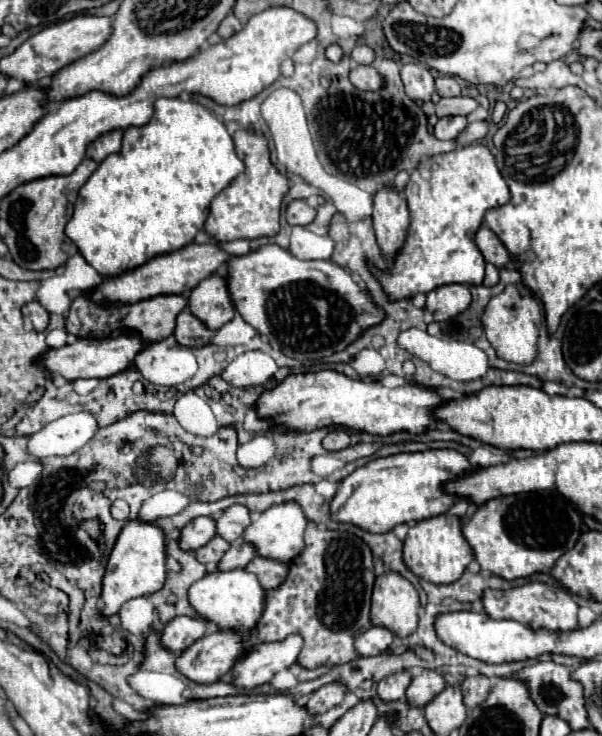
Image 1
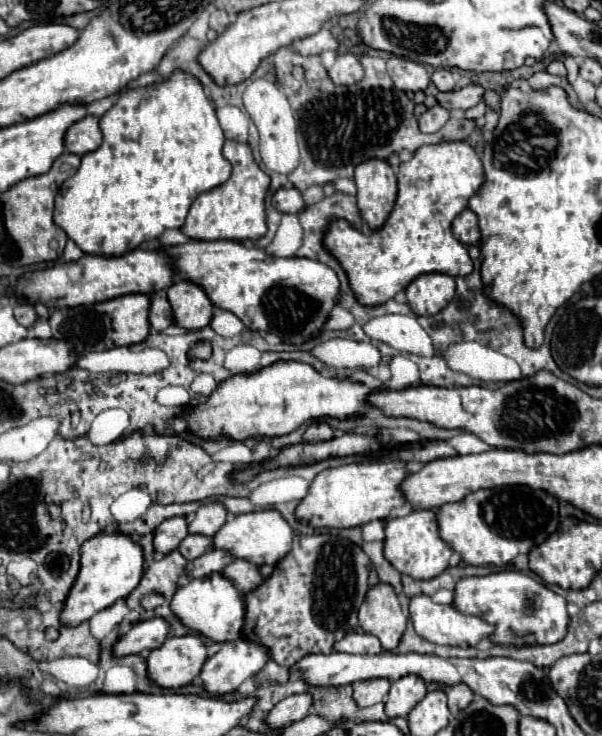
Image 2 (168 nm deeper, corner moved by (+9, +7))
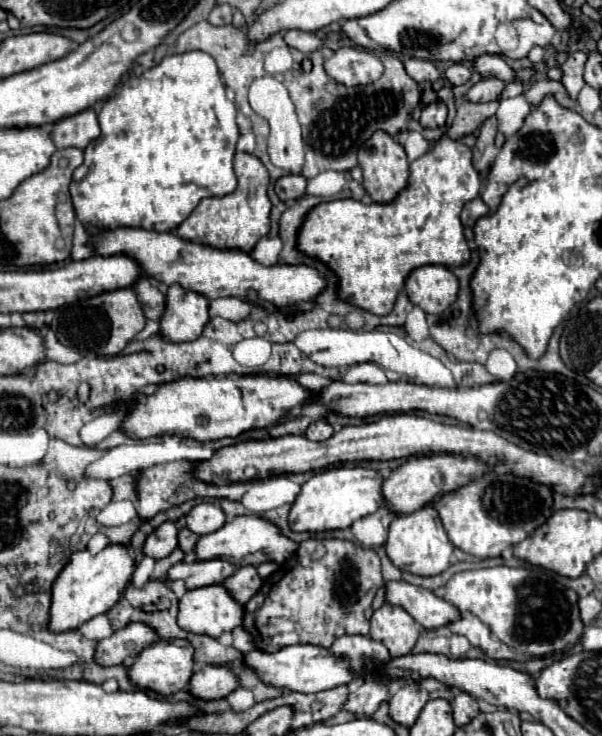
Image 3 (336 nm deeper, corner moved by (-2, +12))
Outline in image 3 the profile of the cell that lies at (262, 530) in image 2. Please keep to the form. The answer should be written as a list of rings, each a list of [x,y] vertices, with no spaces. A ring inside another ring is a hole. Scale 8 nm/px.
[[[235,516],[231,520],[227,520],[227,524],[223,524],[223,528],[205,534],[203,540],[199,540],[199,548],[195,548],[199,560],[213,560],[215,556],[227,556],[227,560],[231,560],[231,564],[235,564],[235,568],[243,566],[243,564],[263,564],[263,562],[285,562],[295,550],[297,550],[297,542],[287,538],[281,528],[277,524],[273,524],[267,518],[261,516]]]

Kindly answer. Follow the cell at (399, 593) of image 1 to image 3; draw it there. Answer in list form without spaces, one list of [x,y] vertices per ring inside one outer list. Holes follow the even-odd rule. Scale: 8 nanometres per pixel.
[[[385,602],[371,616],[369,636],[383,642],[391,656],[405,656],[411,654],[415,640],[419,638],[419,628],[407,610]]]

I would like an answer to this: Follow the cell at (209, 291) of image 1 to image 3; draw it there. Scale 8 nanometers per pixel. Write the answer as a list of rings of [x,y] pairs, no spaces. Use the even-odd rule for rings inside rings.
[[[179,284],[167,290],[167,312],[161,320],[165,340],[195,340],[209,322],[209,300]]]

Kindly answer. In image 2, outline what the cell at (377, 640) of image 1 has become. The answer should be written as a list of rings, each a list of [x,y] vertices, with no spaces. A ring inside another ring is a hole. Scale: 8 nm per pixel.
[[[348,633],[344,639],[336,641],[334,649],[342,653],[366,653],[366,655],[374,655],[382,651],[380,641],[374,635],[366,635],[366,633]]]

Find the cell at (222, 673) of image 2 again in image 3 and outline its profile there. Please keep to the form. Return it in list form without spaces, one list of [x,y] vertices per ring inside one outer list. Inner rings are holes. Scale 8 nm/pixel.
[[[203,664],[195,670],[195,676],[191,678],[191,692],[203,700],[225,698],[235,688],[239,688],[239,678],[229,666]]]

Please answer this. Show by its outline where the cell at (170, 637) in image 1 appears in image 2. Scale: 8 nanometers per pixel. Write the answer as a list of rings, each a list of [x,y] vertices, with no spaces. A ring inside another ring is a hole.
[[[160,617],[138,621],[132,625],[128,633],[122,633],[120,639],[112,645],[112,655],[126,657],[126,655],[138,655],[158,649],[166,641],[168,631],[170,631],[168,623]]]

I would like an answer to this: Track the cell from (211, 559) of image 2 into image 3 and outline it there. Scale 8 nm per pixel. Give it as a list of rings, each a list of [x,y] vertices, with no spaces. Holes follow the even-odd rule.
[[[223,558],[197,560],[191,564],[179,562],[171,568],[169,580],[183,580],[187,584],[187,588],[191,590],[191,588],[199,588],[203,584],[219,584],[227,576],[231,576],[233,570],[235,570],[235,566]]]

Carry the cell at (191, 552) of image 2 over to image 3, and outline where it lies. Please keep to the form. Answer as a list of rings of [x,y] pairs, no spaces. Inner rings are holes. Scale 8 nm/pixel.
[[[183,528],[183,532],[179,532],[179,548],[183,548],[185,552],[185,560],[195,562],[195,544],[201,536],[191,532],[189,528]]]

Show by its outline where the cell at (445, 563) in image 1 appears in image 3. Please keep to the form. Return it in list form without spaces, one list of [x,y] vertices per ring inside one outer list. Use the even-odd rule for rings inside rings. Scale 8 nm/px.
[[[425,506],[413,514],[397,516],[391,522],[385,550],[397,568],[407,570],[411,574],[419,574],[419,576],[437,576],[449,568],[455,546],[447,538],[447,532],[443,530],[437,510],[433,506]]]

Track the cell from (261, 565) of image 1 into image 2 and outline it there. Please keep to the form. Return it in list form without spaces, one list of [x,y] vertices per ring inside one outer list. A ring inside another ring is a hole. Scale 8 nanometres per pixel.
[[[234,559],[224,571],[224,577],[228,577],[228,581],[232,581],[236,585],[236,589],[240,589],[240,593],[248,593],[252,589],[256,589],[256,585],[260,585],[264,579],[258,573],[258,565],[252,565],[244,559]]]

